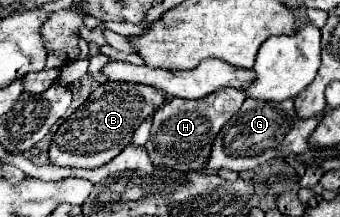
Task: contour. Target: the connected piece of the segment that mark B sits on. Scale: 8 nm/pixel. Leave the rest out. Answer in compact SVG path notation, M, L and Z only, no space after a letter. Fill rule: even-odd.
M106 82L100 84L84 102L82 110L68 116L56 130L50 144L50 166L60 168L100 168L108 164L134 136L142 120L164 104L166 96L144 84L134 82Z

